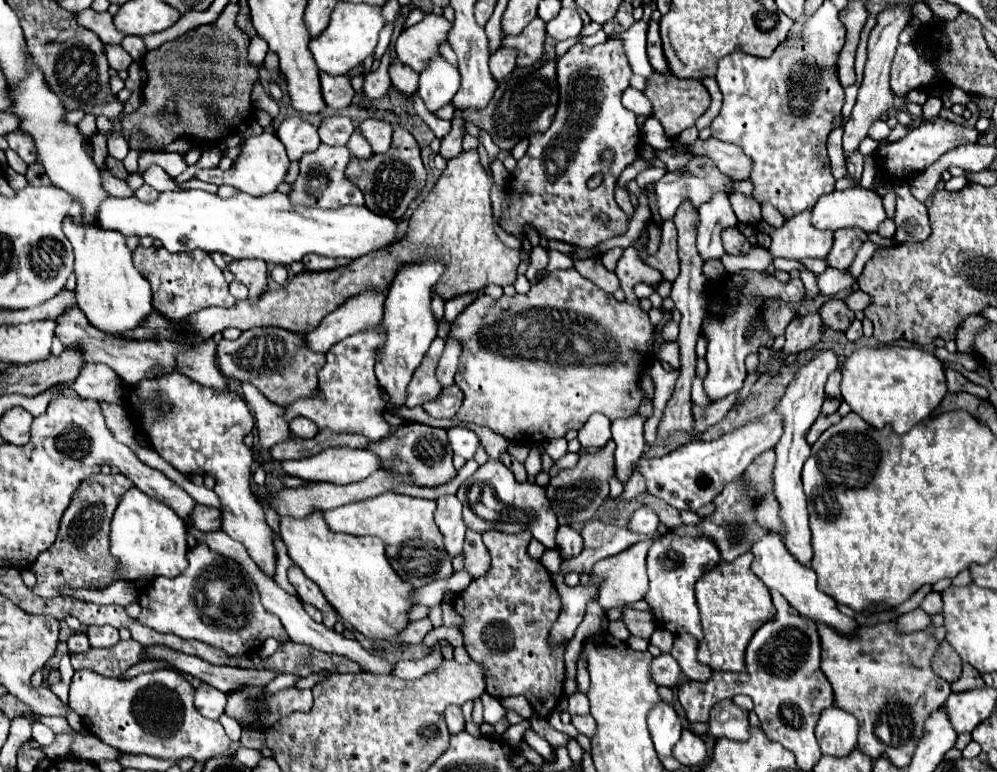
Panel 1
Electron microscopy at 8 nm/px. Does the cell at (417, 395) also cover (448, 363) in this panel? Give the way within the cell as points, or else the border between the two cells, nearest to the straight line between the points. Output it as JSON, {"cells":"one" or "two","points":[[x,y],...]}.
{"cells":"two","points":[[443,389],[441,387],[440,382],[438,382],[435,371],[439,359],[441,358],[441,355],[443,354],[445,348],[445,340]]}

